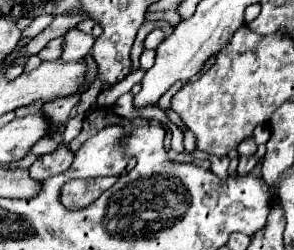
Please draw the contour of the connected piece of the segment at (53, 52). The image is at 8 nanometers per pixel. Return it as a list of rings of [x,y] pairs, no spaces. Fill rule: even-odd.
[[[55,38],[37,56],[41,60],[57,60],[61,56],[61,46],[63,46],[63,38]]]

